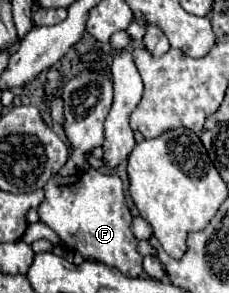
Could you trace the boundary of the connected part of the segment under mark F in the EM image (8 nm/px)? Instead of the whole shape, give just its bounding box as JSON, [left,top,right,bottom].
[37,169,143,277]

